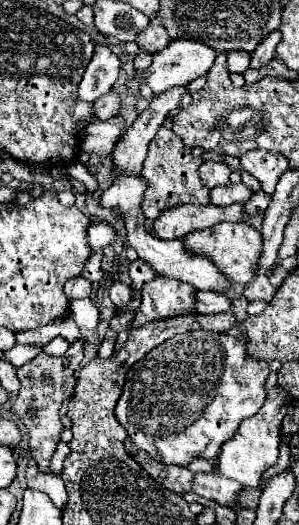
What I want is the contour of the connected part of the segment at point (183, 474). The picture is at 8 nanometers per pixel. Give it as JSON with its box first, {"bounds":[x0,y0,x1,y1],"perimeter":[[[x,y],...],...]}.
{"bounds":[125,439,193,495],"perimeter":[[[125,439],[125,449],[129,453],[129,457],[133,457],[157,483],[161,483],[165,489],[185,495],[191,491],[191,483],[193,483],[193,473],[189,469],[177,467],[177,465],[165,465],[159,461],[153,461],[147,453],[141,453],[141,449],[137,449],[133,445],[133,441]]]}

